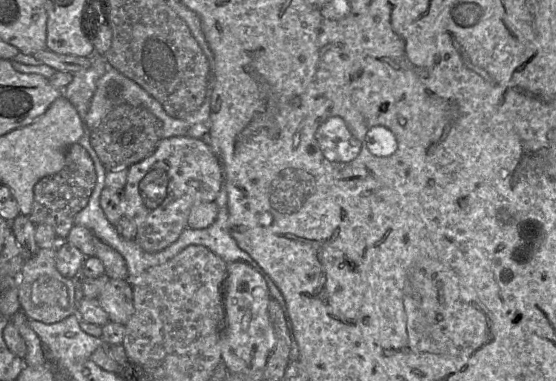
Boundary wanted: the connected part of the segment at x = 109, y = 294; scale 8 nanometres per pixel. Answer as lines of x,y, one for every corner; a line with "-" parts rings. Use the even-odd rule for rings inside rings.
108,279
98,301
111,322
124,326
134,312
133,290
127,280

